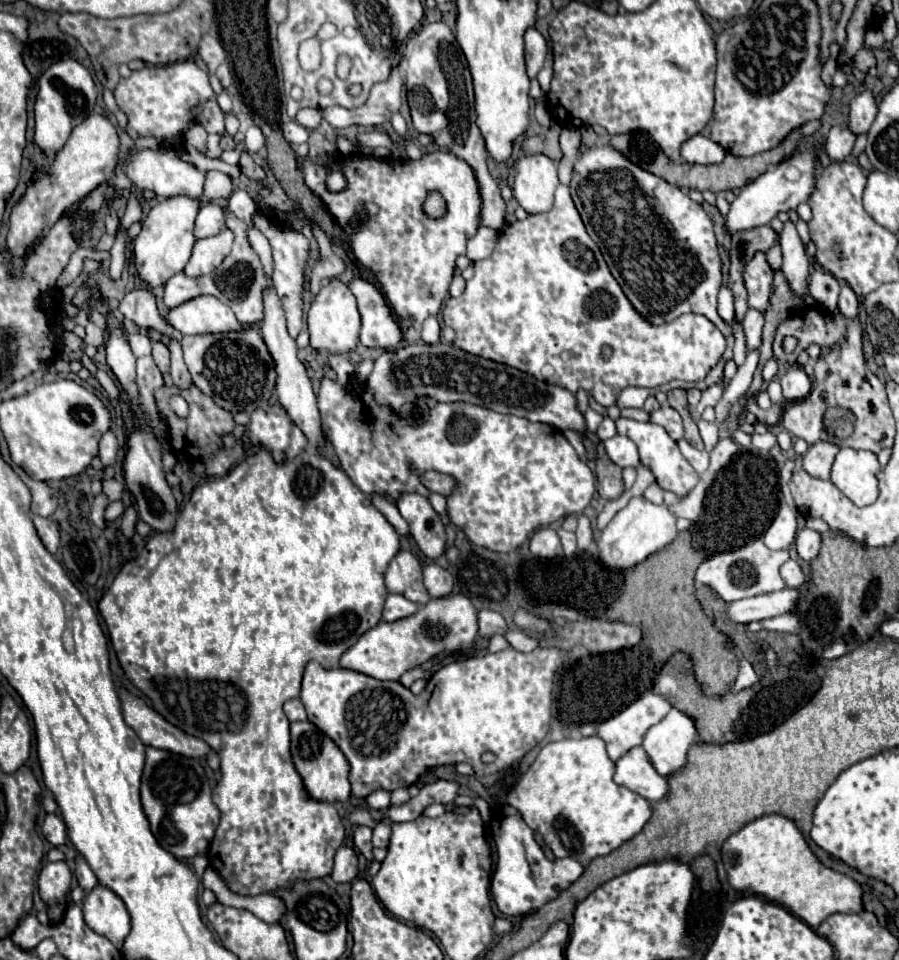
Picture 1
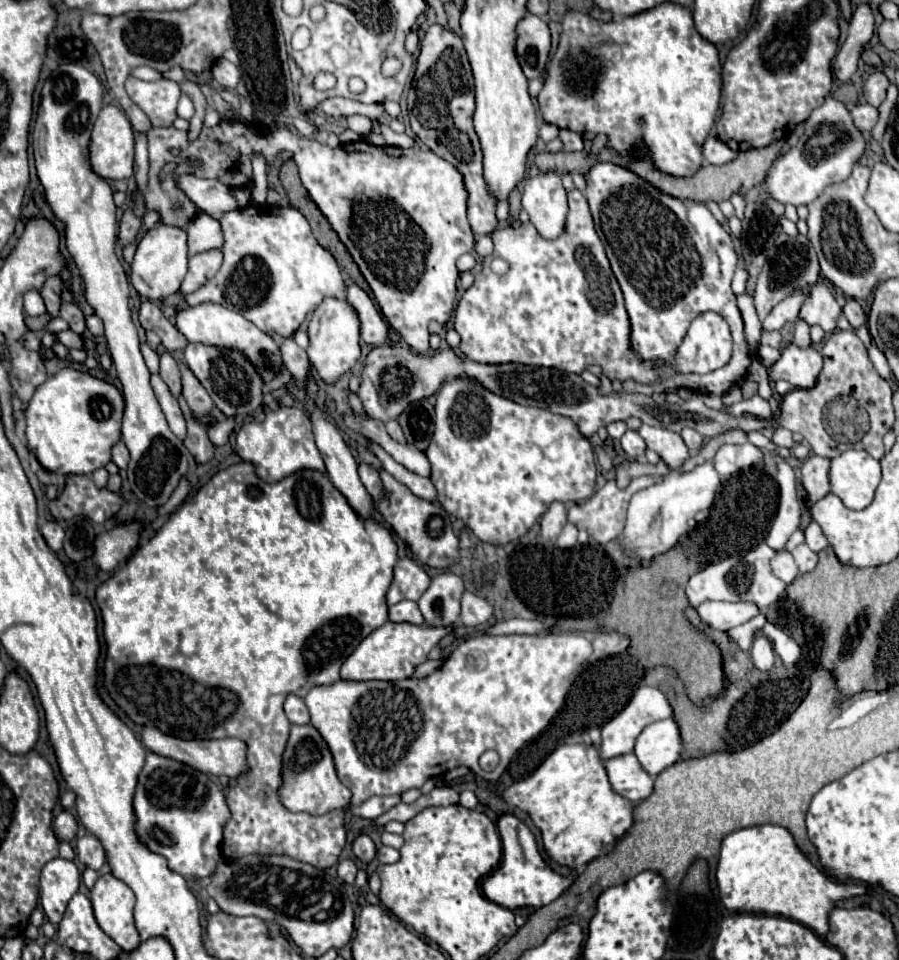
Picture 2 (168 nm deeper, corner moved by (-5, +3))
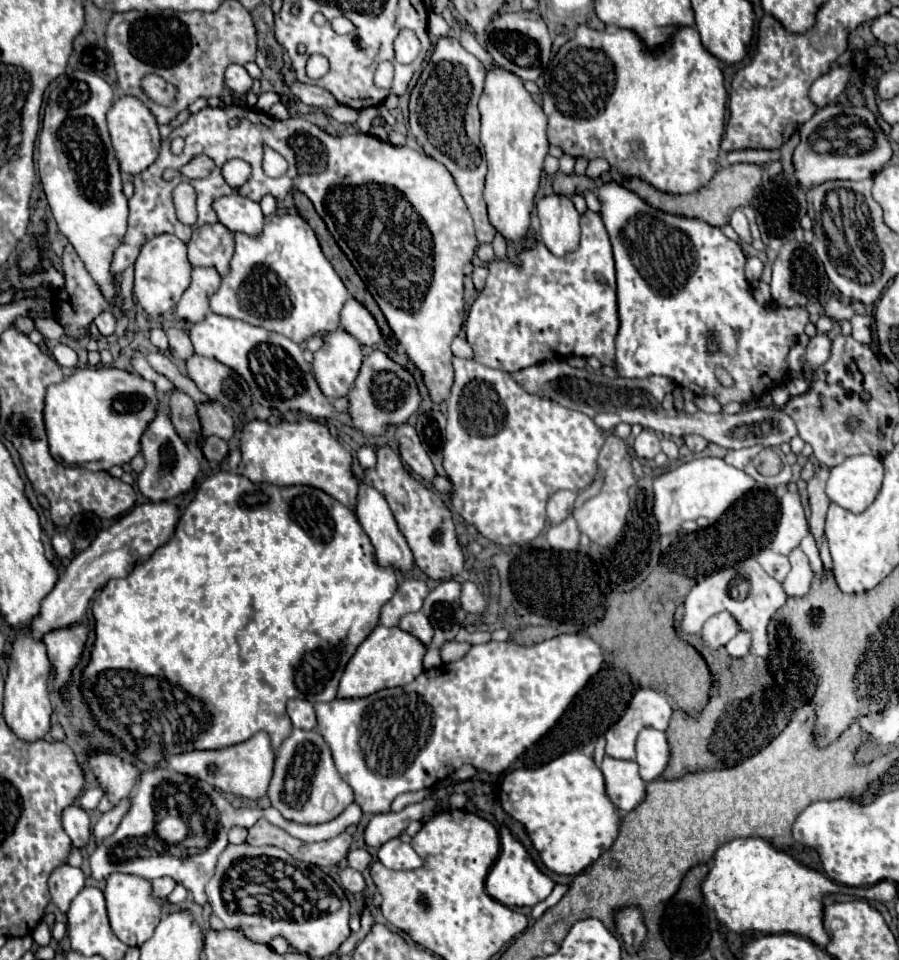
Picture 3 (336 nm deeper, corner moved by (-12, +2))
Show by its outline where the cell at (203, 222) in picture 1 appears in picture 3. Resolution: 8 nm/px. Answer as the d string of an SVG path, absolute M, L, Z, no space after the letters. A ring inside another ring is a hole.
M220 222L194 230L188 242L188 260L192 266L214 266L222 276L234 254L234 234Z

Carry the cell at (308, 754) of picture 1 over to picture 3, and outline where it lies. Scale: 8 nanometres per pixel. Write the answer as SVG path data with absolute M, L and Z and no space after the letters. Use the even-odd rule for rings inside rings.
M292 730L292 734L282 742L276 752L268 796L272 806L280 810L286 820L300 824L330 822L354 802L352 788L336 772L330 748L316 730Z

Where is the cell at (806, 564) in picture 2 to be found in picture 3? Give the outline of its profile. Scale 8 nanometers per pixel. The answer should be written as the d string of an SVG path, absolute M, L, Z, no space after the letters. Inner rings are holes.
M794 548L788 558L792 564L792 570L790 570L788 578L782 582L782 586L784 586L784 590L788 590L788 596L804 596L810 590L810 584L814 578L810 560L800 548Z

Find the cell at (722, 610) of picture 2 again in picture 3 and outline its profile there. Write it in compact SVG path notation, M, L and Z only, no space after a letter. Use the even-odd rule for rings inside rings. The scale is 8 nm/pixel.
M724 610L724 612L718 612L704 622L702 638L710 648L720 648L728 640L732 640L738 634L738 630L740 630L738 620L730 612Z

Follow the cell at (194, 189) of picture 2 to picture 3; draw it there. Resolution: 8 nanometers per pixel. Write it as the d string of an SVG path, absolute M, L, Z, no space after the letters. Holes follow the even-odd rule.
M232 192L230 196L220 196L212 202L212 208L218 220L230 228L232 232L246 232L246 234L260 234L264 214L258 202Z

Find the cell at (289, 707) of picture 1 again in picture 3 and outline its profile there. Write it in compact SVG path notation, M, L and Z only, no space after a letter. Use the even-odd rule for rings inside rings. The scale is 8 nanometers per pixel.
M290 700L288 702L288 716L294 724L294 728L300 730L314 730L316 728L316 714L314 714L314 706L308 700Z

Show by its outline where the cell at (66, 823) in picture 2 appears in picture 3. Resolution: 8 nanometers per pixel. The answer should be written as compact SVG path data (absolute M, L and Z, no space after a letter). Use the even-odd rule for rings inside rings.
M72 804L64 810L62 826L64 826L66 834L70 836L70 840L76 848L84 848L88 844L88 840L90 840L90 818L78 804Z

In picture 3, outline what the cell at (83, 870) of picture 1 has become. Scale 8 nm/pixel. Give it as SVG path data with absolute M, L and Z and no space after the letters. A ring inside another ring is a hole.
M124 800L124 802L120 802L114 810L102 814L102 818L96 822L96 826L94 826L94 830L92 830L92 836L94 836L96 846L100 846L108 836L112 836L112 834L116 832L116 828L118 828L122 816L126 814L128 806L130 806L130 800Z

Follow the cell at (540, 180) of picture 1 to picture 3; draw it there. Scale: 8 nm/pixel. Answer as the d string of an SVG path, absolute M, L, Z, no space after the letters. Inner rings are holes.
M550 194L536 202L540 238L556 256L576 250L580 242L580 214L568 196Z

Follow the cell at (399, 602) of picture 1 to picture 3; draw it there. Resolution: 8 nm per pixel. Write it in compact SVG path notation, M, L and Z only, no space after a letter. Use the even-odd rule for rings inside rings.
M410 612L410 614L402 616L400 622L398 622L398 626L400 626L402 630L414 634L416 638L420 638L424 644L428 644L428 642L432 640L432 634L434 634L428 618L426 618L422 612Z

